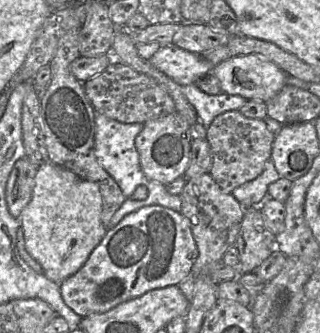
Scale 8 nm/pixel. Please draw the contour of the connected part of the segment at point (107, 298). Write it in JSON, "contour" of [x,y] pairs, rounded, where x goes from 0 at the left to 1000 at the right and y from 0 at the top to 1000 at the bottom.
{"contour":[[[466,616],[397,643],[363,679],[341,685],[325,715],[281,763],[266,793],[225,829],[188,853],[191,886],[203,913],[253,952],[297,940],[328,940],[366,916],[444,889],[463,874],[563,853],[591,823],[619,772],[619,745],[606,721],[584,655],[563,637],[503,616]]]}

